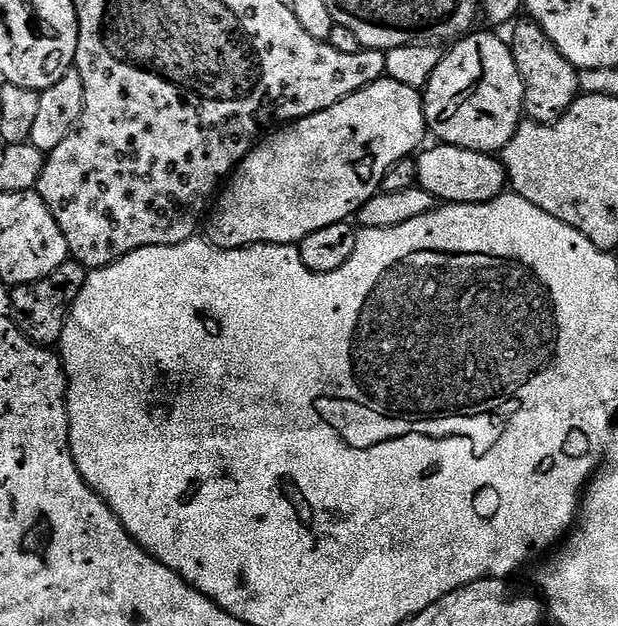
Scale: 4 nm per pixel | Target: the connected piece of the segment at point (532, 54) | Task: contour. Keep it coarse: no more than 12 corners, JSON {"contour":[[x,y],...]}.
{"contour":[[534,21],[509,35],[523,113],[552,123],[579,98],[579,71]]}

